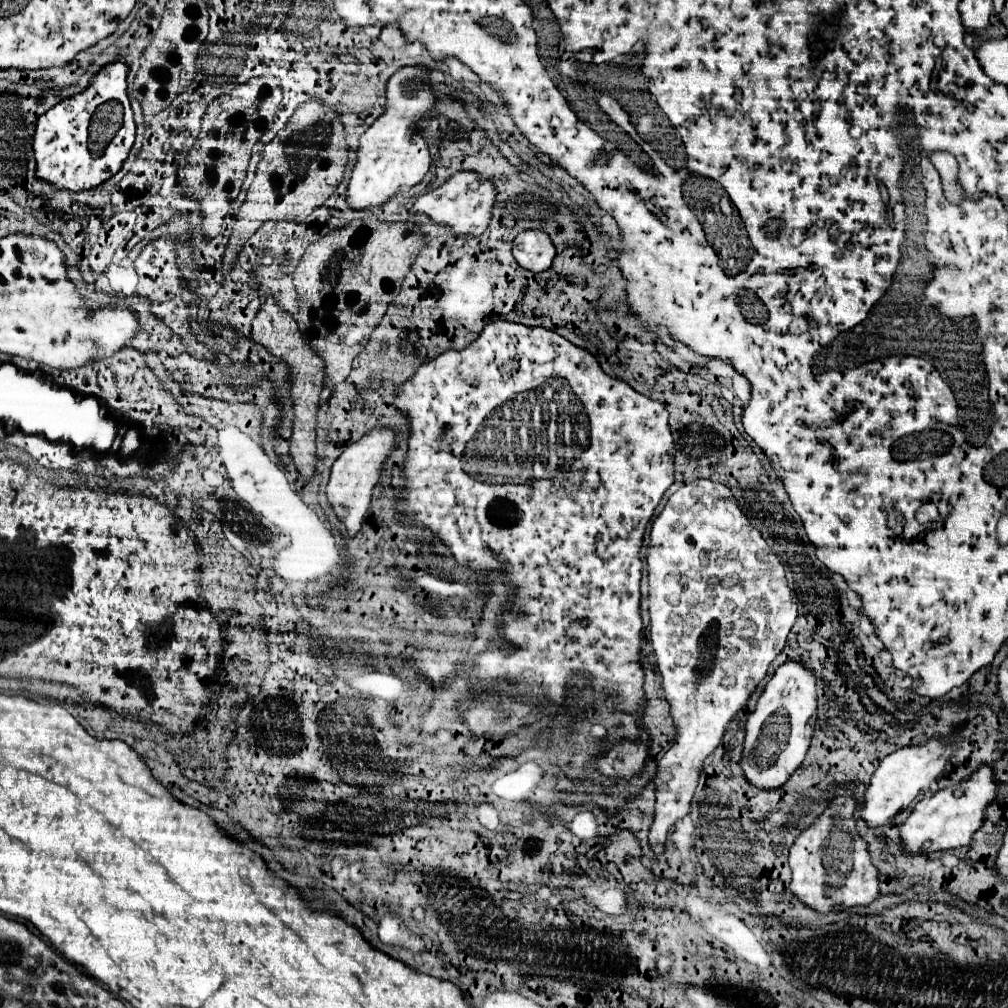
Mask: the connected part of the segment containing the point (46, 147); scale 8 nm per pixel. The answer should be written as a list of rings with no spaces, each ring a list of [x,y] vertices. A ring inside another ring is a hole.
[[[120,61],[106,65],[100,69],[98,75],[92,77],[90,87],[70,99],[64,99],[50,111],[38,117],[36,129],[34,129],[34,159],[36,159],[36,177],[54,185],[60,191],[86,191],[94,189],[100,183],[108,181],[112,175],[116,175],[122,169],[122,163],[126,161],[130,147],[134,143],[134,115],[130,109],[130,99],[126,95],[126,75],[128,67]],[[106,101],[118,101],[124,107],[124,123],[120,131],[114,135],[110,145],[106,147],[102,157],[92,157],[88,151],[88,125],[94,115],[94,109]]]

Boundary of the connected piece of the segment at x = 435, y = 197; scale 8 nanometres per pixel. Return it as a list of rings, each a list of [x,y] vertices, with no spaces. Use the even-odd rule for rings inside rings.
[[[464,171],[464,173],[452,175],[442,187],[418,197],[416,203],[412,205],[412,211],[418,215],[430,217],[438,225],[448,227],[456,237],[458,235],[478,237],[486,231],[490,223],[490,209],[494,205],[494,199],[496,199],[496,189],[490,181],[480,181],[476,173]]]

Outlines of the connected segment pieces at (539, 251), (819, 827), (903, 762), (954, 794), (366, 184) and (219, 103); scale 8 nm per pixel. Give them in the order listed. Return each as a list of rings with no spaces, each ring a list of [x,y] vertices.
[[[522,231],[516,235],[512,245],[512,253],[518,265],[532,273],[546,271],[556,255],[554,245],[544,231]]]
[[[856,785],[838,787],[836,799],[830,801],[826,813],[816,819],[812,827],[808,827],[790,849],[790,867],[792,867],[792,883],[790,893],[804,903],[806,907],[818,913],[830,911],[848,911],[852,907],[866,907],[878,895],[878,871],[872,865],[868,845],[856,833],[856,821],[852,815],[856,813],[856,801],[848,795]]]
[[[932,737],[928,743],[924,743],[920,747],[904,747],[900,751],[888,755],[874,771],[874,775],[866,787],[866,793],[864,793],[862,819],[866,821],[866,825],[870,829],[876,829],[880,825],[886,825],[890,819],[894,819],[894,815],[902,813],[916,799],[916,795],[926,785],[930,785],[930,781],[934,781],[936,775],[942,773],[950,753],[952,753],[950,745],[944,745],[944,741],[940,741],[940,737]]]
[[[988,765],[978,769],[970,779],[962,781],[954,789],[944,789],[934,793],[932,797],[924,797],[906,823],[900,827],[900,841],[904,853],[918,853],[926,855],[930,851],[946,851],[956,847],[970,845],[972,835],[980,829],[984,819],[984,809],[994,803],[996,797],[996,783],[992,781],[994,773]]]
[[[402,67],[398,69],[398,73],[394,73],[388,81],[386,87],[386,113],[382,117],[378,117],[374,121],[372,127],[368,127],[362,135],[360,135],[360,143],[358,143],[358,159],[356,165],[352,169],[352,177],[348,183],[348,191],[346,191],[346,203],[352,211],[362,211],[362,209],[370,209],[370,207],[382,207],[386,201],[390,201],[402,187],[414,187],[418,185],[424,175],[430,169],[430,153],[428,147],[424,143],[424,139],[418,135],[418,131],[414,129],[416,121],[422,121],[424,115],[434,107],[436,97],[432,95],[428,83],[426,83],[428,71],[424,67]]]
[[[262,77],[234,87],[228,95],[222,95],[208,105],[202,117],[198,141],[194,143],[194,149],[188,153],[186,159],[188,165],[200,169],[184,169],[178,177],[182,193],[200,201],[204,239],[210,241],[220,233],[224,215],[228,213],[230,203],[238,197],[242,181],[246,177],[252,145],[266,129],[272,127],[272,117],[280,105],[280,99],[282,91],[278,79]]]

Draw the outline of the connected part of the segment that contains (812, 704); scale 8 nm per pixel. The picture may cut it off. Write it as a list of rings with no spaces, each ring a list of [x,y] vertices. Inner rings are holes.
[[[786,661],[766,683],[756,709],[746,719],[742,771],[750,785],[778,789],[802,767],[816,723],[816,675],[798,661]]]

